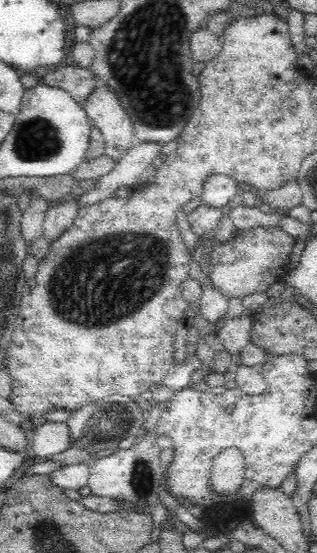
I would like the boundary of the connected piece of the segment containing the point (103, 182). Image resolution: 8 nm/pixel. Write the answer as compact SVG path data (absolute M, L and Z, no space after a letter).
M140 143L131 147L110 173L99 177L94 187L77 197L78 209L117 197L120 188L139 184L146 177L154 158L162 153L161 146L156 143Z

